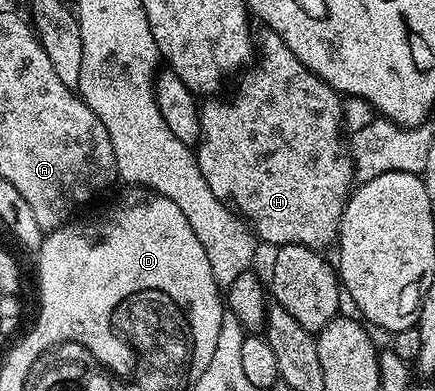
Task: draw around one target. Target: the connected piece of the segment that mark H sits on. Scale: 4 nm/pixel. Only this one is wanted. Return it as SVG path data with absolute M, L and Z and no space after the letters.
M267 30L264 35L264 38L260 37L257 42L257 61L250 68L242 71L235 95L232 98L225 99L224 102L221 100L222 97L215 96L202 103L199 119L201 120L203 136L200 138L197 147L199 167L209 184L209 188L213 188L213 196L217 196L225 203L230 203L246 219L260 243L268 242L271 248L301 244L307 246L310 250L323 252L326 251L326 246L334 247L336 245L343 209L347 207L347 199L351 197L353 183L356 181L355 164L351 161L348 147L345 145L343 131L344 99L338 90L333 89L329 84L325 84L325 80L321 80L309 68L305 68L305 64L301 64L301 60L297 60L297 56L293 56L293 52L289 52L285 40L281 40L281 36L277 36L277 32Z

